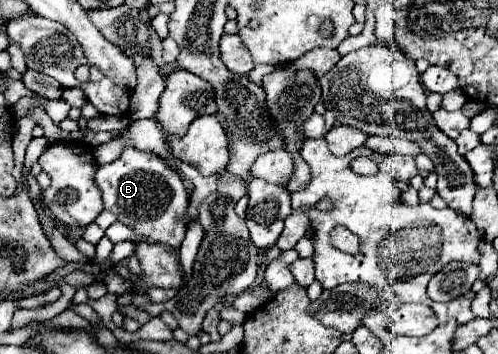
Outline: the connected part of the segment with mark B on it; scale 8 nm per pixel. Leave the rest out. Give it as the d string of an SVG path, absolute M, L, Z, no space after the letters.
M125 147L117 161L97 167L95 183L101 189L105 209L115 213L121 223L137 229L137 233L149 241L179 249L187 229L181 223L181 217L187 209L189 195L177 171L151 153Z

